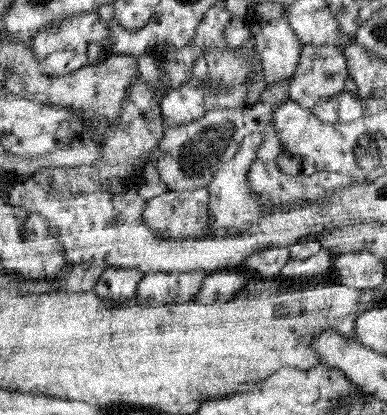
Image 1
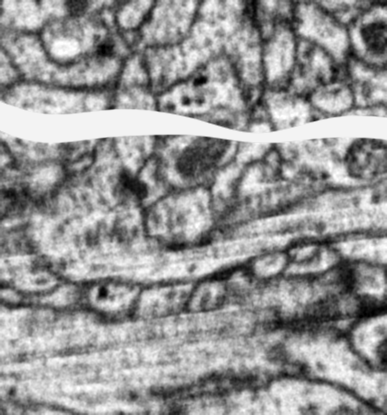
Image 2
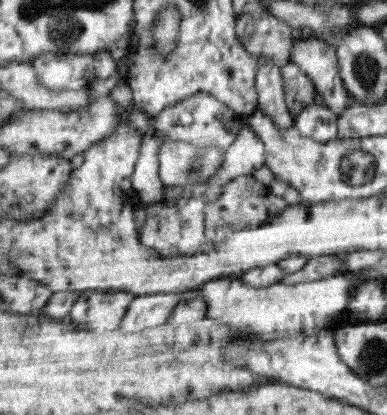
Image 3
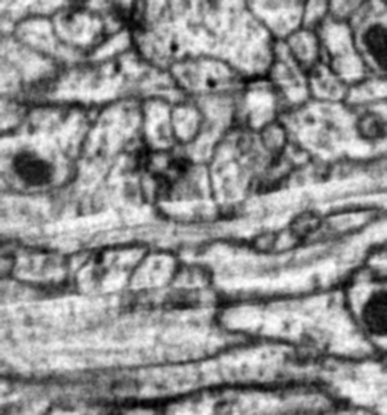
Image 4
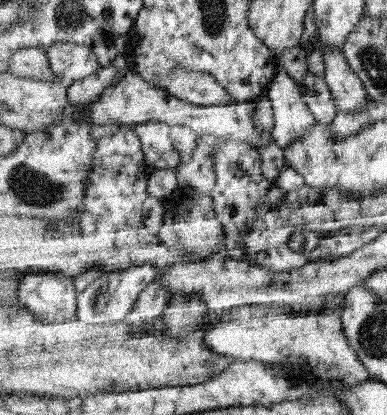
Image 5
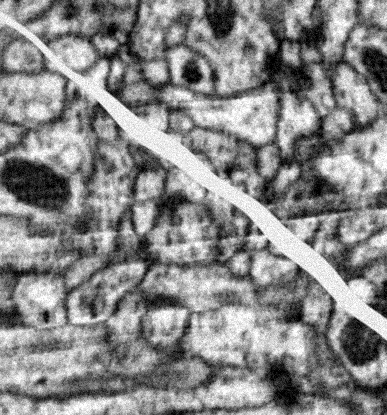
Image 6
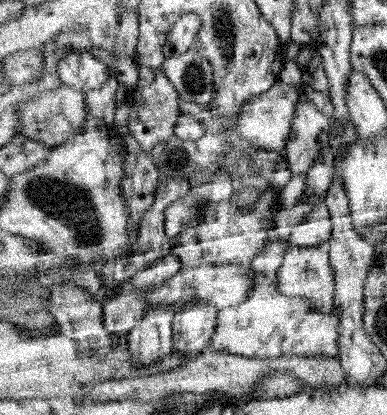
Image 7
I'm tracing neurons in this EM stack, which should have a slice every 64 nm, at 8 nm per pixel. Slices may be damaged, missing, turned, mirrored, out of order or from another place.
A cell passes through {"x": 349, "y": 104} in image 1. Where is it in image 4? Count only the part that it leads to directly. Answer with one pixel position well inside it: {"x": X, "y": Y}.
{"x": 327, "y": 86}

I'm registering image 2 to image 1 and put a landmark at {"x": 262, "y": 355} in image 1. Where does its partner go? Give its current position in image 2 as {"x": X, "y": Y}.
{"x": 259, "y": 363}

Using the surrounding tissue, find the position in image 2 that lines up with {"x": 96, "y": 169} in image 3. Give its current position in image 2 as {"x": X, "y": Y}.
{"x": 104, "y": 166}

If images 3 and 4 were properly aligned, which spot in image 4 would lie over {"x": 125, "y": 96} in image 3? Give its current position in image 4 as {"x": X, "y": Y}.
{"x": 136, "y": 55}

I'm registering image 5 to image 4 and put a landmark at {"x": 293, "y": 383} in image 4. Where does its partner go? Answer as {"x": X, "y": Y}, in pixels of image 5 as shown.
{"x": 296, "y": 408}

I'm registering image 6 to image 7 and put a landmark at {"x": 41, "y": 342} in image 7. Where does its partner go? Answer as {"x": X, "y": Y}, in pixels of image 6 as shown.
{"x": 4, "y": 332}

